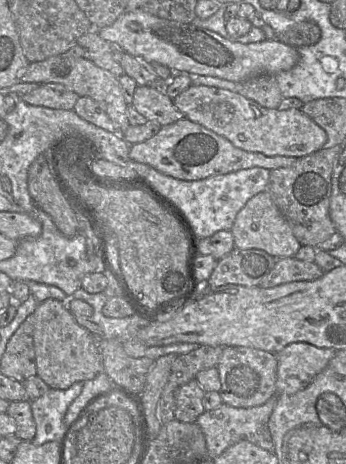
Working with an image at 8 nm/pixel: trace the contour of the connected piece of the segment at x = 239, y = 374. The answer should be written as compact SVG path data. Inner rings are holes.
M244 346L223 347L221 359L217 365L221 381L219 393L223 403L238 408L264 404L277 394L277 365L275 353Z

